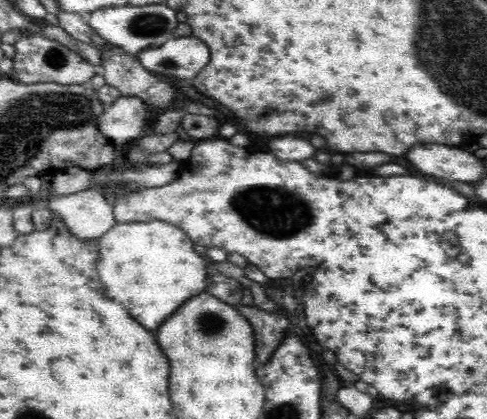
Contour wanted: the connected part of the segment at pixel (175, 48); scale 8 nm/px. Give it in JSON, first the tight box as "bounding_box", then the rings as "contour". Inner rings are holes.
{"bounding_box":[135,36,210,80],"contour":[[[185,36],[170,39],[159,47],[141,49],[135,53],[137,60],[149,71],[155,71],[161,75],[173,75],[177,79],[190,80],[203,70],[210,61],[209,46],[195,36]]]}

